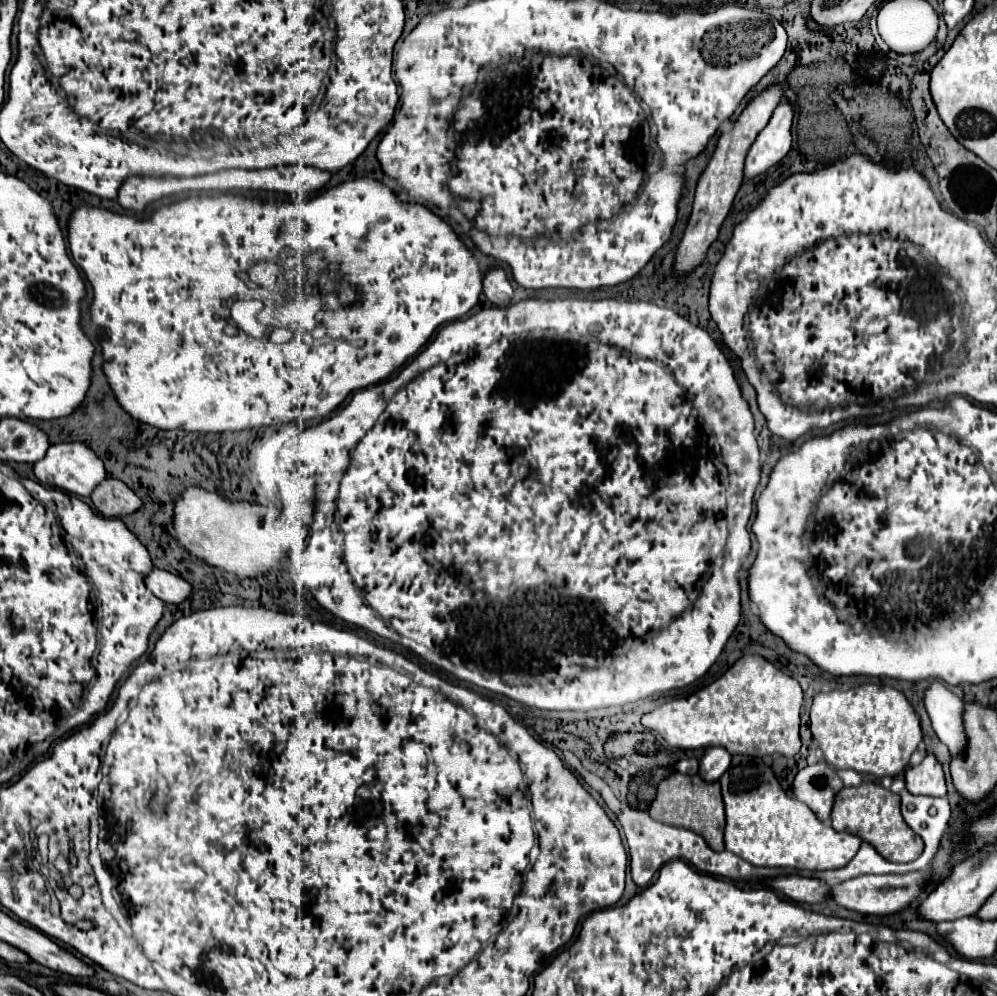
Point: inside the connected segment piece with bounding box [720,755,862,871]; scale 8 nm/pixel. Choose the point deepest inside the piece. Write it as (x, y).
(764, 826)

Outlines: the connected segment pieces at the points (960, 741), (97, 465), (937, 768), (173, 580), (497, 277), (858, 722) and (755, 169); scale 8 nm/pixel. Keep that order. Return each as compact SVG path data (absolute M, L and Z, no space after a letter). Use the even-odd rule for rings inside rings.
M934 681L924 693L924 705L932 719L932 729L942 743L950 749L952 759L964 757L966 753L966 729L964 729L964 703L944 687L944 683Z
M56 443L50 445L46 457L34 465L34 475L38 477L40 483L62 489L80 497L88 497L104 479L106 479L106 469L102 459L84 443Z
M928 755L920 765L906 769L906 789L912 795L932 795L932 797L946 795L944 771L934 755Z
M152 569L152 573L144 579L146 587L164 603L182 603L192 593L192 585L188 585L186 579L180 575L174 575L164 569Z
M490 267L484 275L484 295L498 307L504 307L512 301L512 285L506 277L504 267Z
M872 683L850 691L818 693L810 709L810 731L828 765L874 777L900 775L922 741L920 719L908 699L894 687Z
M786 99L774 109L772 119L752 143L744 167L746 177L764 173L768 167L776 165L790 151L792 121L794 121L794 105Z

